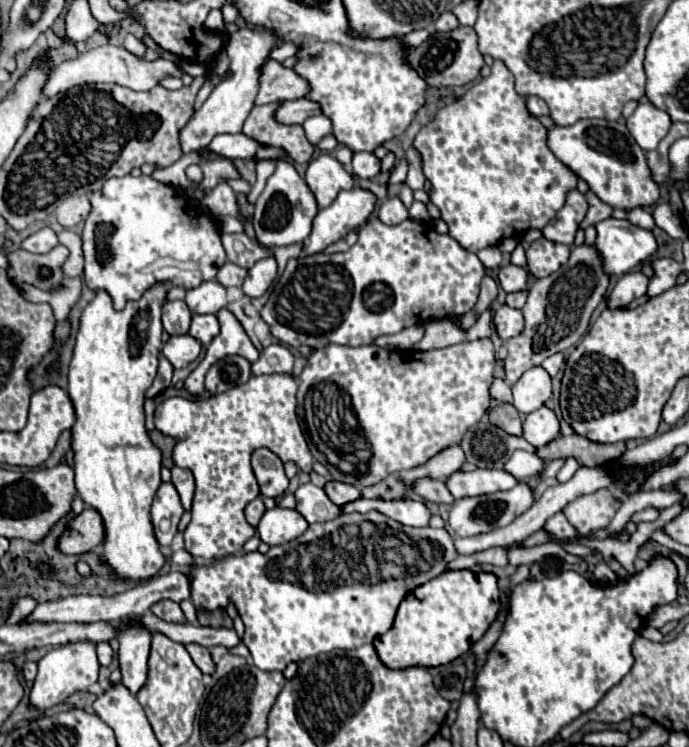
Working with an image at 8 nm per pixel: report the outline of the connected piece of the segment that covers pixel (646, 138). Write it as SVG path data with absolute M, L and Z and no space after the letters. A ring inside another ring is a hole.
M641 103L627 119L627 129L641 149L651 151L669 133L671 117L651 103Z

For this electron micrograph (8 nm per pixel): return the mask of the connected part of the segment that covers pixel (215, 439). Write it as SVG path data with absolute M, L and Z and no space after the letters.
M253 375L247 383L206 400L171 397L157 405L154 416L157 431L177 439L173 461L177 467L193 471L197 483L191 523L183 533L185 549L193 557L211 561L241 553L243 545L255 535L255 529L243 515L245 505L259 497L259 485L251 467L251 453L255 449L267 447L283 463L293 461L303 473L311 473L313 455L295 415L295 395L297 383L291 375Z

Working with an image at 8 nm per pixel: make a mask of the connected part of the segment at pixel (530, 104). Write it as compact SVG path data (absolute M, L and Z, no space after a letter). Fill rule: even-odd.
M527 97L527 109L529 109L533 115L537 115L537 117L549 115L547 103L545 103L543 99L539 99L539 97Z

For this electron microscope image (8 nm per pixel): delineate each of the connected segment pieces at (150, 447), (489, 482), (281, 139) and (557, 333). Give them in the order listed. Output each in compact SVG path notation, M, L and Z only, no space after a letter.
M155 283L139 301L131 301L123 311L115 311L107 291L97 291L93 301L83 309L79 331L75 337L73 359L69 365L69 397L75 405L77 421L73 425L73 451L75 451L75 487L79 497L97 509L105 521L103 561L107 561L119 577L147 579L155 577L165 559L149 519L155 491L161 485L161 451L151 443L145 429L143 401L145 391L151 387L157 373L157 355L161 349L161 307L171 283Z
M475 469L475 471L457 471L445 481L445 485L449 487L455 499L463 499L511 489L517 485L517 479L503 469Z
M275 101L269 105L255 107L245 121L245 135L269 147L283 147L289 151L289 157L297 163L309 163L315 147L307 141L301 125L281 125L275 121L275 111L283 101Z
M585 243L571 249L567 267L561 267L559 271L555 271L545 279L537 279L529 287L527 303L523 307L525 329L521 335L505 343L509 349L509 355L505 359L507 383L515 385L517 379L527 369L537 367L543 363L543 359L575 345L585 335L589 327L589 319L597 309L597 305L607 295L609 285L611 285L611 277L603 271L603 257L595 249L595 245L585 245Z

